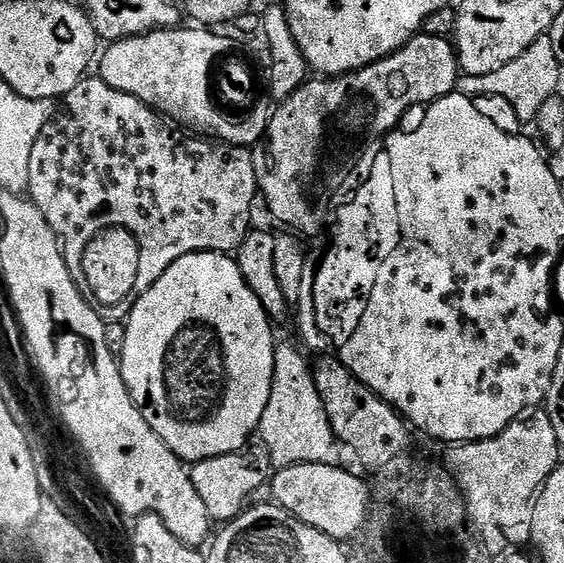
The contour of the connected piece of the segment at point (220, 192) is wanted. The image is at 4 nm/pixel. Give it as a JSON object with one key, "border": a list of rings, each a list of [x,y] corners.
{"border":[[[86,77],[81,80],[79,85],[75,85],[75,89],[71,89],[71,93],[64,95],[60,100],[59,110],[54,114],[49,124],[45,126],[43,133],[39,133],[39,137],[35,141],[35,149],[31,149],[27,191],[34,205],[43,213],[43,217],[47,217],[51,229],[57,232],[57,237],[61,240],[63,247],[71,247],[71,249],[63,249],[66,261],[81,261],[81,253],[87,259],[89,249],[99,239],[107,237],[107,245],[109,245],[111,243],[111,233],[125,233],[135,243],[135,249],[145,249],[142,250],[139,257],[139,288],[144,289],[151,282],[151,271],[153,271],[154,276],[163,274],[174,259],[182,259],[185,255],[192,255],[194,251],[236,252],[251,230],[249,218],[253,215],[253,202],[258,202],[259,199],[254,152],[252,155],[252,150],[243,147],[226,145],[220,141],[204,141],[197,137],[190,137],[180,130],[177,130],[177,132],[172,131],[172,129],[177,130],[170,126],[153,108],[138,101],[134,95],[128,95],[119,89],[107,86],[100,77],[93,77],[93,79],[92,77]]]}

